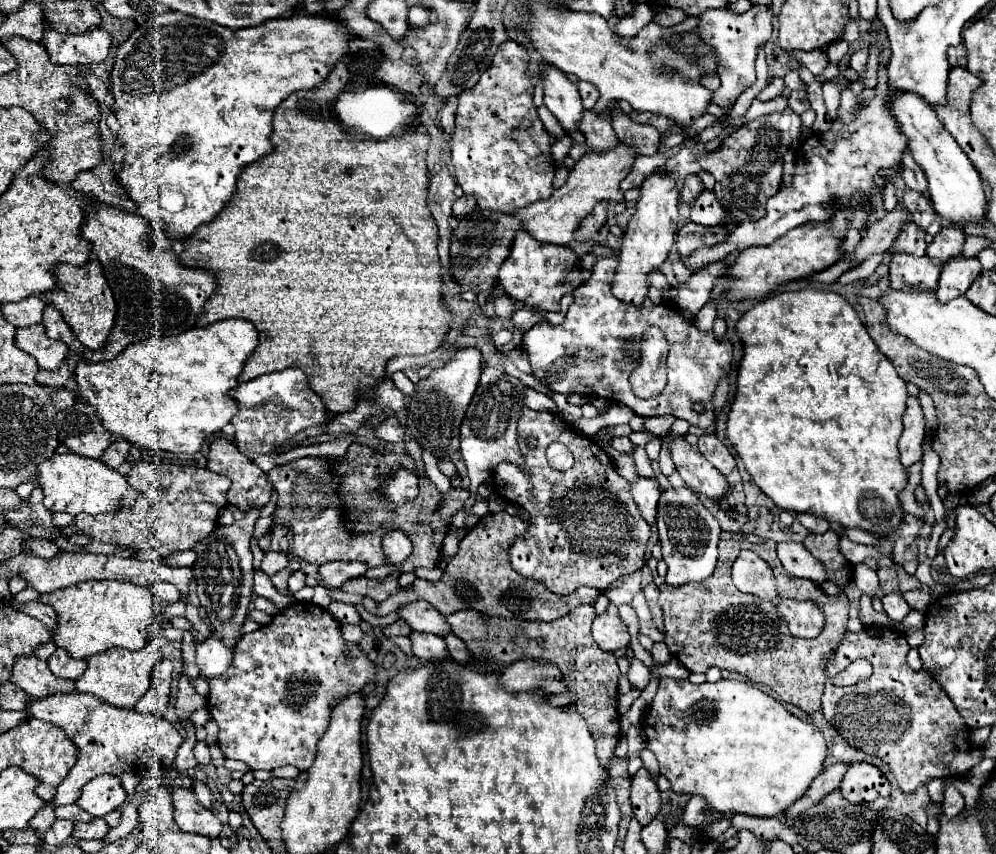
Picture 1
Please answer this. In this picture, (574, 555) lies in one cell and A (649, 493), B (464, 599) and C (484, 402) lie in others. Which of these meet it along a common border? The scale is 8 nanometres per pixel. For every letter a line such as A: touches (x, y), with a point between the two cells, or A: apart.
A: touches (638, 508)
B: touches (541, 582)
C: touches (519, 448)

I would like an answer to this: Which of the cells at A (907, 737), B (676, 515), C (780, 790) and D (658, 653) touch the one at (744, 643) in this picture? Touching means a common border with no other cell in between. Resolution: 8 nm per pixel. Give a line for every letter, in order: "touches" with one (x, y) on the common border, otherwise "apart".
A: touches (824, 684)
B: touches (705, 579)
C: touches (753, 683)
D: touches (668, 649)

